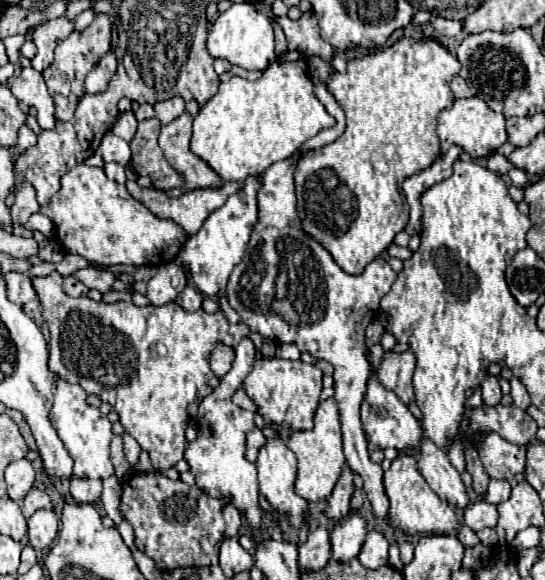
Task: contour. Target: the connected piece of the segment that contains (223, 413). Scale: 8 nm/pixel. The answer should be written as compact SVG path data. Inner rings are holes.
M246 337L236 347L236 359L232 369L220 379L220 385L202 399L198 411L198 439L192 441L184 453L190 463L190 471L196 477L196 485L208 491L214 497L230 495L232 503L246 515L252 529L262 523L262 509L258 505L258 477L256 467L244 459L244 439L246 433L254 427L254 413L240 409L232 403L232 395L243 385L244 377L252 369L254 361L254 343Z

